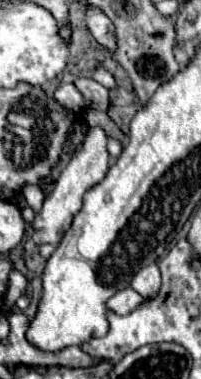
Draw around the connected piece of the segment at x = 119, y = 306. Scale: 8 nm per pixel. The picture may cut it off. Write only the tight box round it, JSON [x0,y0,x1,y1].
[107,287,143,315]

